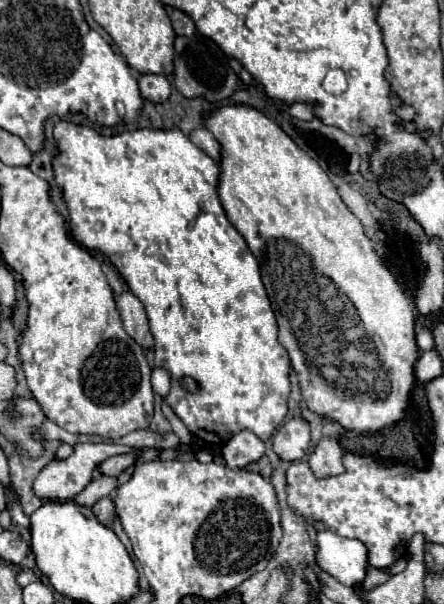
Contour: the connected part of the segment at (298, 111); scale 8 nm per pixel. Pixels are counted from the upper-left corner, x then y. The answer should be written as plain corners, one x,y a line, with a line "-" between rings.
294,103
294,105
290,105
290,115
296,117
296,119
300,119
300,121
314,119
312,113
314,111
312,111
312,105
310,103

